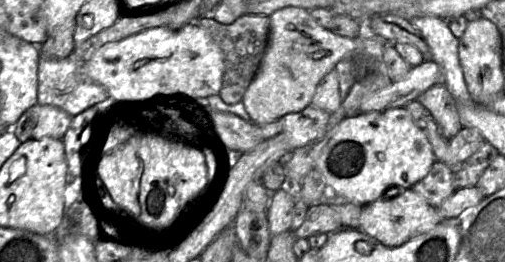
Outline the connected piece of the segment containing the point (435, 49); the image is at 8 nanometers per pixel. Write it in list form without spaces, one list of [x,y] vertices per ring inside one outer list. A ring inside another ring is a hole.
[[[420,16],[410,20],[419,29],[429,47],[430,59],[443,71],[443,82],[456,102],[472,104],[463,70],[459,61],[457,39],[450,30],[448,20],[435,16]]]

